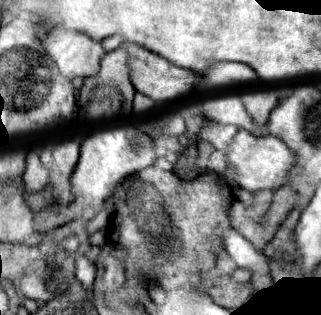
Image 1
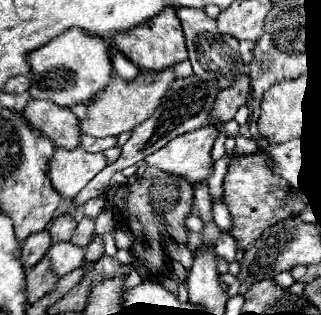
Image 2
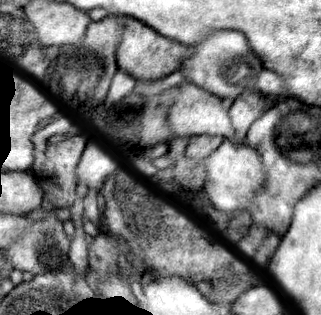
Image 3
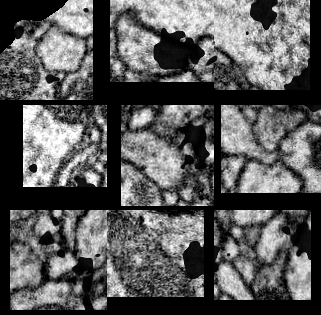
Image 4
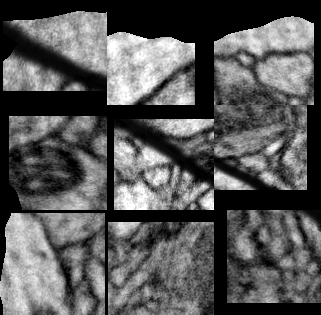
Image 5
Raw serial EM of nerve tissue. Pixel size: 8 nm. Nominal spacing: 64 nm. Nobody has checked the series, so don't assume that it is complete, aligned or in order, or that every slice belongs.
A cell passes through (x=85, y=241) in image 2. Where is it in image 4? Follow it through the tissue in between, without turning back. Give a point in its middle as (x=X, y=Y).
(x=246, y=269)

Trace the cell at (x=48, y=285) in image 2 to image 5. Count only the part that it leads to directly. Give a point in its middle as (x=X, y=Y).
(x=80, y=303)

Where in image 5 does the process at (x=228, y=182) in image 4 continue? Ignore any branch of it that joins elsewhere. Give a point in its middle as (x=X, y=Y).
(x=161, y=176)

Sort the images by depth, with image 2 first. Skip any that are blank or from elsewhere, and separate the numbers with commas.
2, 5, 3, 1, 4

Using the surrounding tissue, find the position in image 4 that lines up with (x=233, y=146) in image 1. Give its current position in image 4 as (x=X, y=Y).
(x=239, y=176)

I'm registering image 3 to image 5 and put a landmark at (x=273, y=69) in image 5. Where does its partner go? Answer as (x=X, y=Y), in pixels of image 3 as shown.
(x=67, y=19)

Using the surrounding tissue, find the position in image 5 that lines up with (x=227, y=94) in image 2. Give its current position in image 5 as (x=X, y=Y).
(x=261, y=123)

